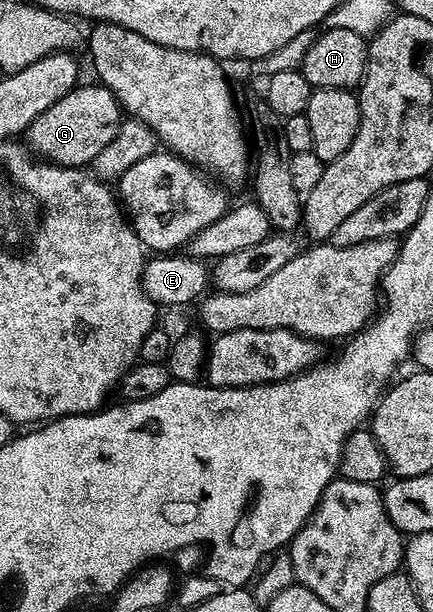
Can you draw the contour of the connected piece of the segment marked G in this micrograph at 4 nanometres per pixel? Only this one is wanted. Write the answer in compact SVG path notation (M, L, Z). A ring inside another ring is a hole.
M77 85L73 91L66 93L66 97L62 97L62 101L56 101L54 105L50 105L50 109L46 109L46 113L42 113L42 117L38 117L28 126L26 143L33 156L49 163L57 163L59 167L84 169L93 164L98 153L102 149L106 149L106 145L114 140L115 135L120 131L122 122L120 102L116 100L114 93L110 93L110 89L106 89L102 85L95 85L96 87L84 86Z

